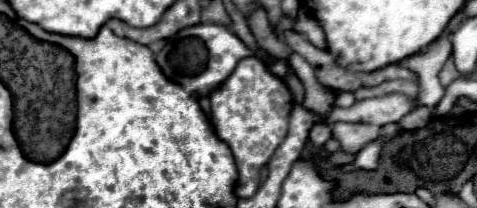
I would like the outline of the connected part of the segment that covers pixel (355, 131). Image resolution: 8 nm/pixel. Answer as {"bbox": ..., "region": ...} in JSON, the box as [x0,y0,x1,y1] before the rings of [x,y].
{"bbox":[332,123,380,155],"region":[[[336,123],[332,125],[332,139],[340,143],[340,149],[346,153],[356,155],[364,145],[374,141],[378,137],[380,127],[376,125],[348,125],[348,123]]]}

